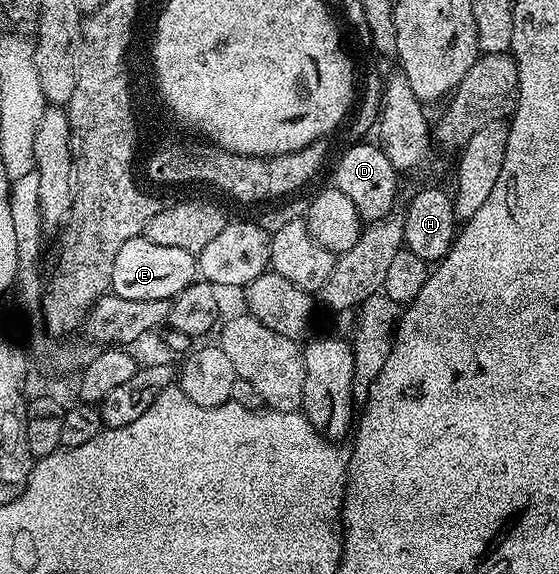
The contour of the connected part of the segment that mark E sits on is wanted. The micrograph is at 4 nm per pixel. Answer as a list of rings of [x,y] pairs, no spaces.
[[[143,235],[122,243],[114,255],[111,292],[122,299],[166,299],[177,297],[187,285],[198,277],[198,257],[182,247],[161,247],[150,243]]]

